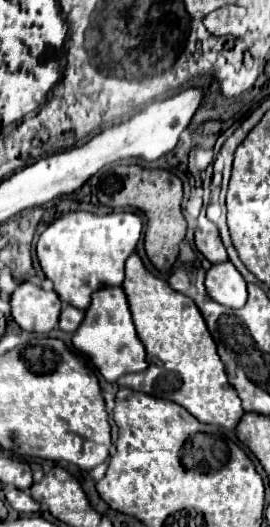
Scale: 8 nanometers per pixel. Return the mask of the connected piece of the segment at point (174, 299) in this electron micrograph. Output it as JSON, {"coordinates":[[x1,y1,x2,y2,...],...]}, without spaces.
{"coordinates":[[137,252,131,254,125,264,123,290,151,366,143,374,127,374,123,380,119,378,119,384,177,402,201,422,235,430,245,414,241,408,241,398,227,380,225,366,195,302,185,294,175,292,161,278,153,276]]}

